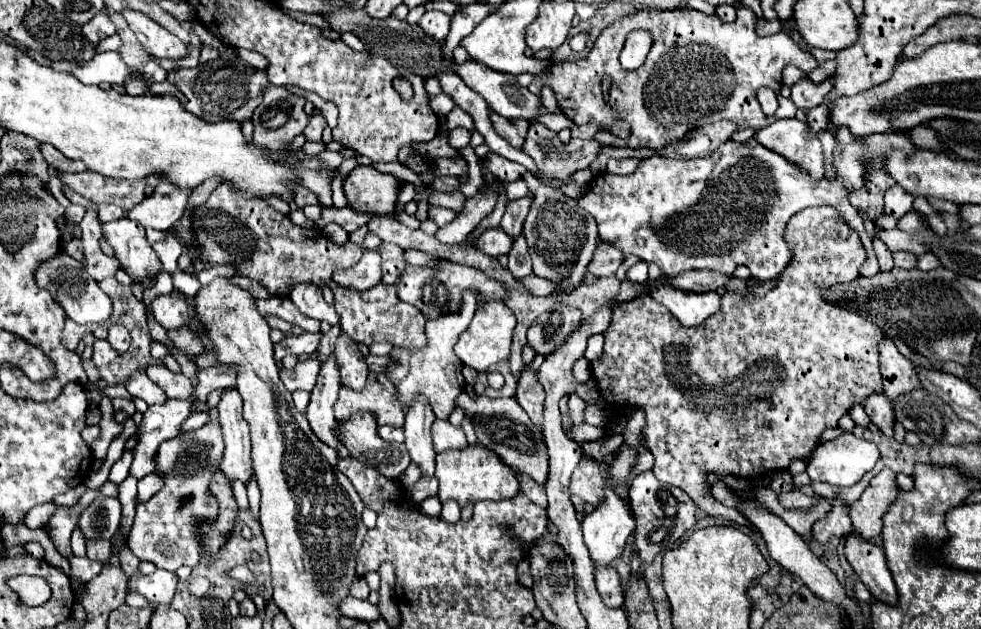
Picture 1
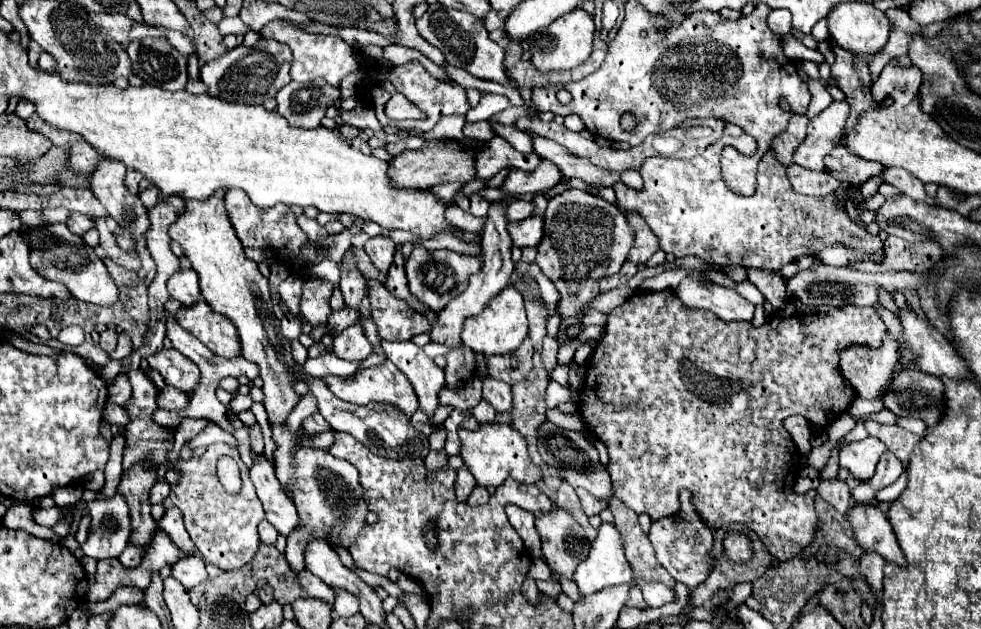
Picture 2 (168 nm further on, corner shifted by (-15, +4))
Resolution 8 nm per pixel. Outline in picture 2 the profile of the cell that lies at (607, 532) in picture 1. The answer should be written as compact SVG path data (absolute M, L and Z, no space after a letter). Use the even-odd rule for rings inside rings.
M602 523L598 527L598 535L592 541L590 555L586 561L582 561L574 573L574 583L578 585L582 595L592 595L608 585L618 585L618 583L632 583L632 569L626 559L626 541L614 523Z

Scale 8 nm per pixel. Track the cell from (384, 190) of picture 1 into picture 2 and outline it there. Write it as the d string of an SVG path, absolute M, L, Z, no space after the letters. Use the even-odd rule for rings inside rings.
M430 141L418 151L404 151L400 157L392 159L390 169L388 169L388 177L396 189L420 189L420 191L426 191L434 185L448 183L448 181L466 183L476 177L474 157L470 151L464 151L462 141L454 141L454 143Z

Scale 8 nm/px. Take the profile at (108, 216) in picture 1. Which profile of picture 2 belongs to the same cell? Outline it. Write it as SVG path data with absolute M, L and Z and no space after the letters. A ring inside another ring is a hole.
M128 169L126 171L126 177L124 177L124 185L126 189L132 193L132 195L138 195L138 183L142 179L142 173L136 173L134 169Z

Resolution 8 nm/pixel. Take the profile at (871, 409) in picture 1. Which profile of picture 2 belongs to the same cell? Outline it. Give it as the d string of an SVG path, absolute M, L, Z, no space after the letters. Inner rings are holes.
M890 333L884 335L884 345L878 351L850 347L842 353L842 373L862 399L882 399L890 389L896 365L896 341Z

